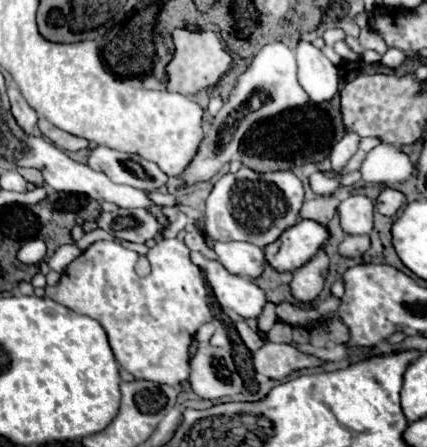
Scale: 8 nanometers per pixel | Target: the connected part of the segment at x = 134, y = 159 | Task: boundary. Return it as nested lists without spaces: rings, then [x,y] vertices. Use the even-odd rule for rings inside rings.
[[[97,146],[91,150],[89,166],[93,170],[105,172],[117,184],[127,184],[145,192],[155,192],[169,180],[169,176],[155,162],[105,146]]]

